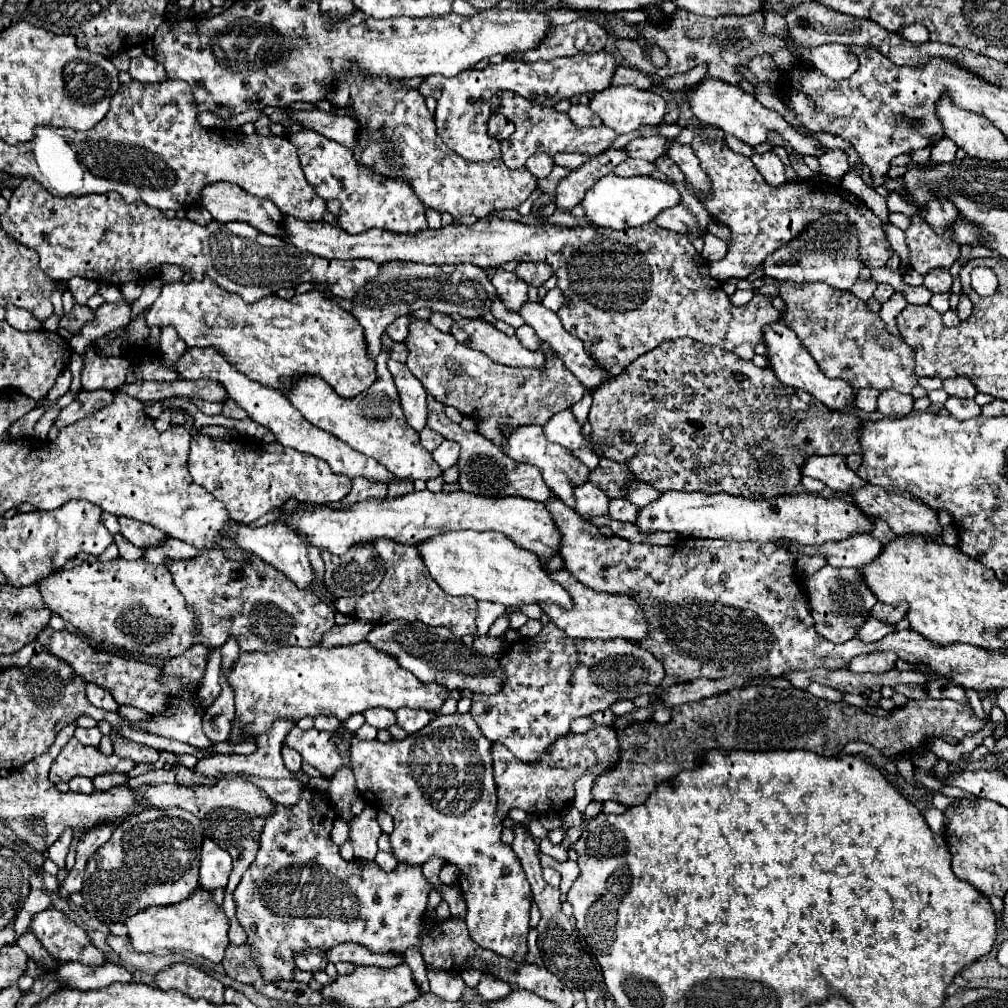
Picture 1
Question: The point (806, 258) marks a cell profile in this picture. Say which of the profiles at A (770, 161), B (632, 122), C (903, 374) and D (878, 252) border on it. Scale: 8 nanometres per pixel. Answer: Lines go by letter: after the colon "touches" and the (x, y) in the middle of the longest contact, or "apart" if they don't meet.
A: apart
B: apart
C: touches (814, 281)
D: touches (817, 219)

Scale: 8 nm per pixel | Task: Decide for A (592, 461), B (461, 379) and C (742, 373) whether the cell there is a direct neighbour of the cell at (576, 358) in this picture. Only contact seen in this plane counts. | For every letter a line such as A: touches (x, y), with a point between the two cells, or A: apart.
A: apart
B: touches (570, 370)
C: touches (601, 383)

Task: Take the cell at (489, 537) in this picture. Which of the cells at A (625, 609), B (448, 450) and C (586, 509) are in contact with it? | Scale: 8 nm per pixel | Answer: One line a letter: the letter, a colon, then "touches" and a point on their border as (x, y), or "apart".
A: touches (564, 589)
B: apart
C: apart

